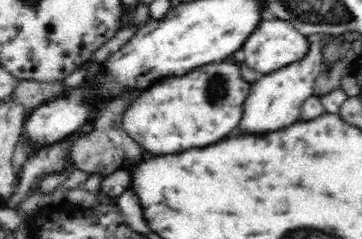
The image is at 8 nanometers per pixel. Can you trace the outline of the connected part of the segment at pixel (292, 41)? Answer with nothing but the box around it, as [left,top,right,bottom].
[242,17,308,74]

